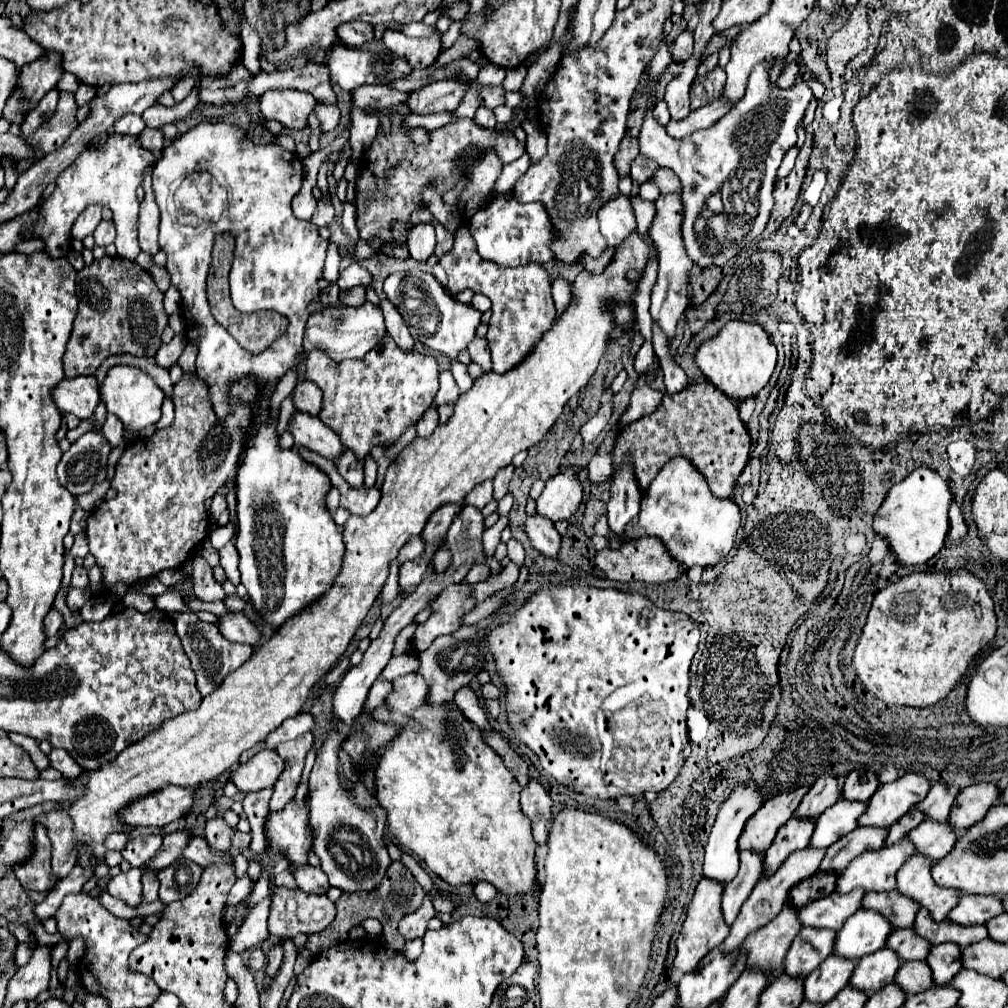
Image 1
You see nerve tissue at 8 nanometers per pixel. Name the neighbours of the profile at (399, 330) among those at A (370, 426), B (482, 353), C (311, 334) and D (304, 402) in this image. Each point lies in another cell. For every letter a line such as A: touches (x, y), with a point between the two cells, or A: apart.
A: touches (396, 343)
B: apart
C: touches (383, 319)
D: apart

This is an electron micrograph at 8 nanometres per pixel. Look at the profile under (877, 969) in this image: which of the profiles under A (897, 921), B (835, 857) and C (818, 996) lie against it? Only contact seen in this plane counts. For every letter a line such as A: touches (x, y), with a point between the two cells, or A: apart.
A: apart
B: apart
C: touches (852, 972)

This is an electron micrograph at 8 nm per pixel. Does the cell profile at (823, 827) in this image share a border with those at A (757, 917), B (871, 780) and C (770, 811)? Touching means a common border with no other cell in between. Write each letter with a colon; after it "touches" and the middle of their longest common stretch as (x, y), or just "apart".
A: touches (817, 847)
B: touches (854, 800)
C: apart

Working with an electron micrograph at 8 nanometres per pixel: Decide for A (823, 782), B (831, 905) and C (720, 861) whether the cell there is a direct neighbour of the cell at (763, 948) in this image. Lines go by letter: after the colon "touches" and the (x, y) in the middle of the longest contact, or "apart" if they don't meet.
A: apart
B: touches (799, 919)
C: apart

